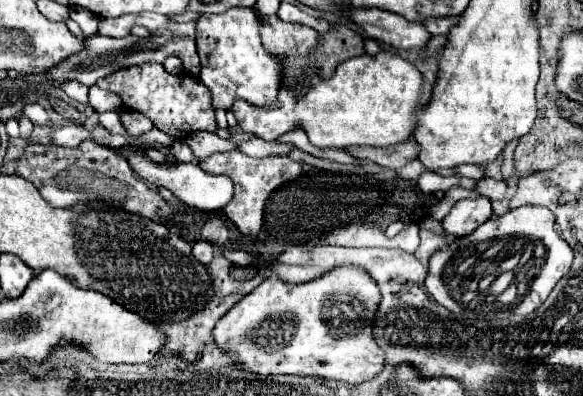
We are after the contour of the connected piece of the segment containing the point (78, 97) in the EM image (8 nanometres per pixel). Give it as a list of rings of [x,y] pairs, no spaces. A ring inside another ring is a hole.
[[[68,82],[66,86],[62,86],[62,90],[76,102],[80,104],[88,104],[88,88],[82,86],[80,82]]]

